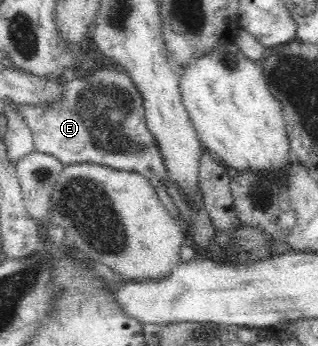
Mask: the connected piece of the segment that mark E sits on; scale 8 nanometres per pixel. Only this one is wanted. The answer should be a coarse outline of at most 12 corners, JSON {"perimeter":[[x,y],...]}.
{"perimeter":[[100,56],[50,105],[17,105],[36,151],[172,183],[142,94]]}

